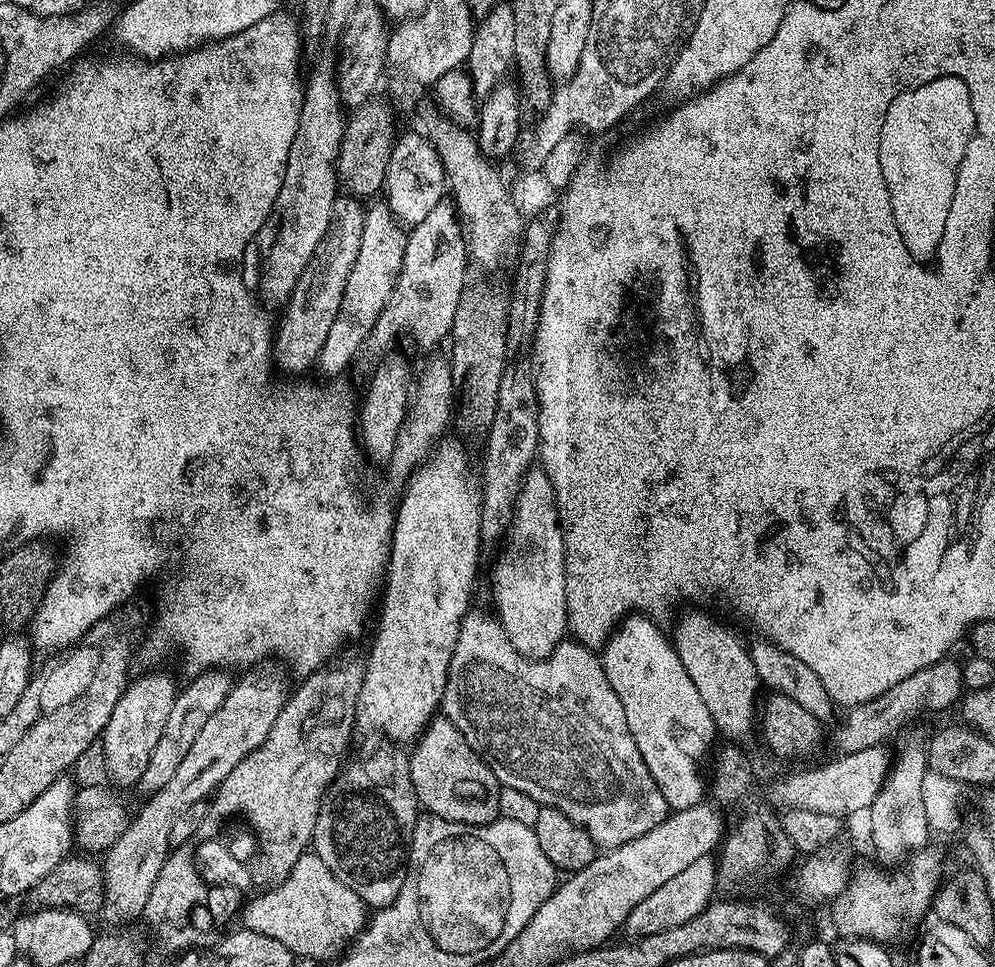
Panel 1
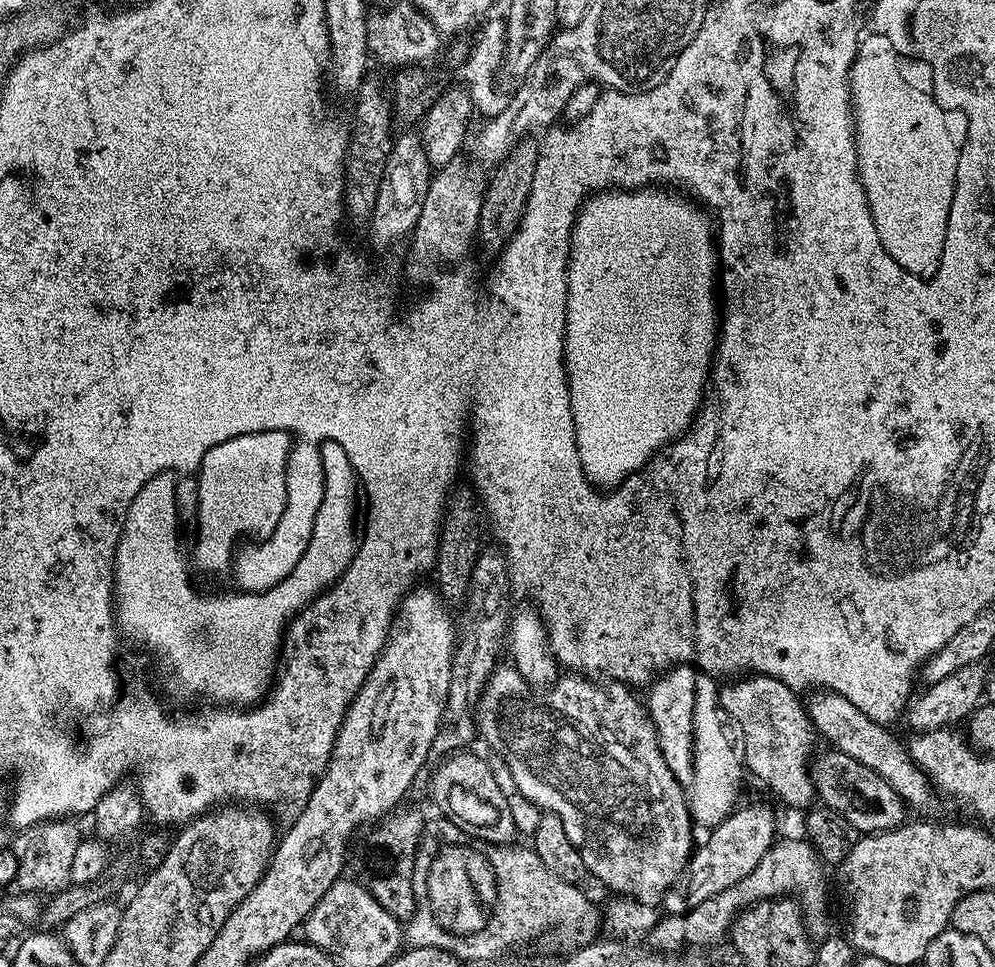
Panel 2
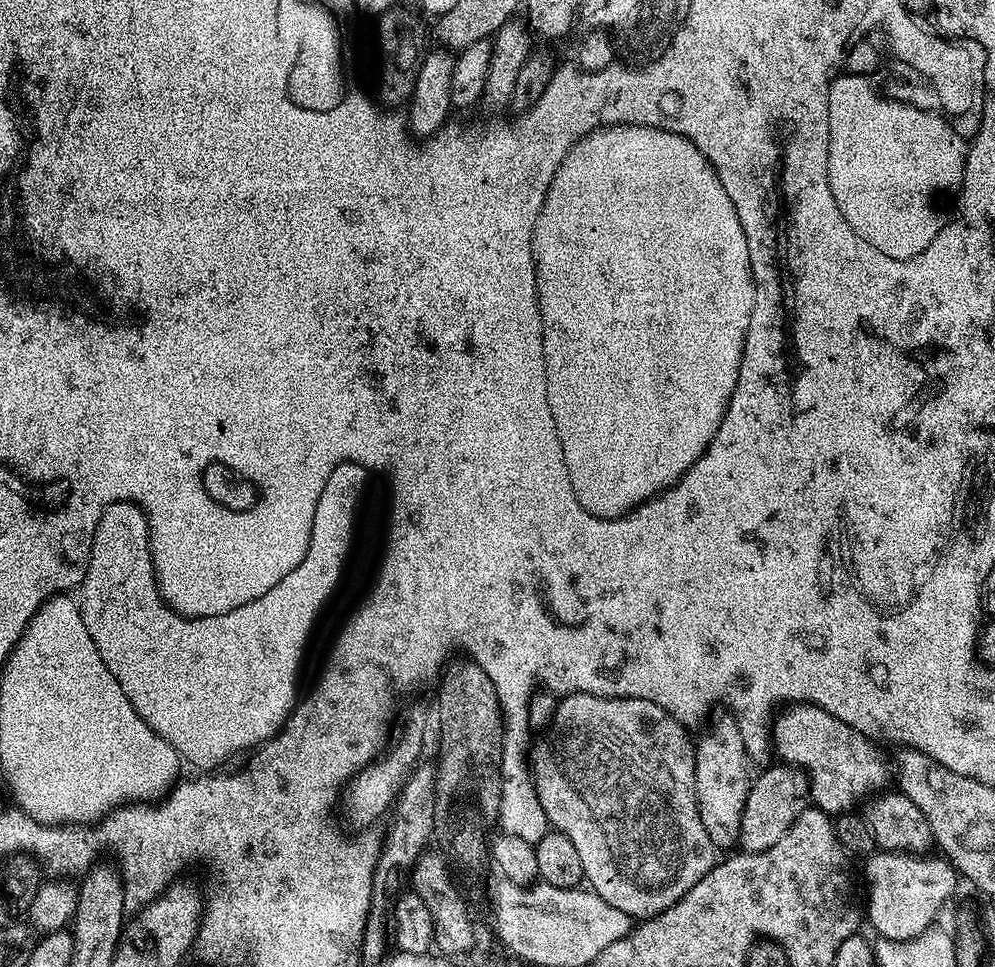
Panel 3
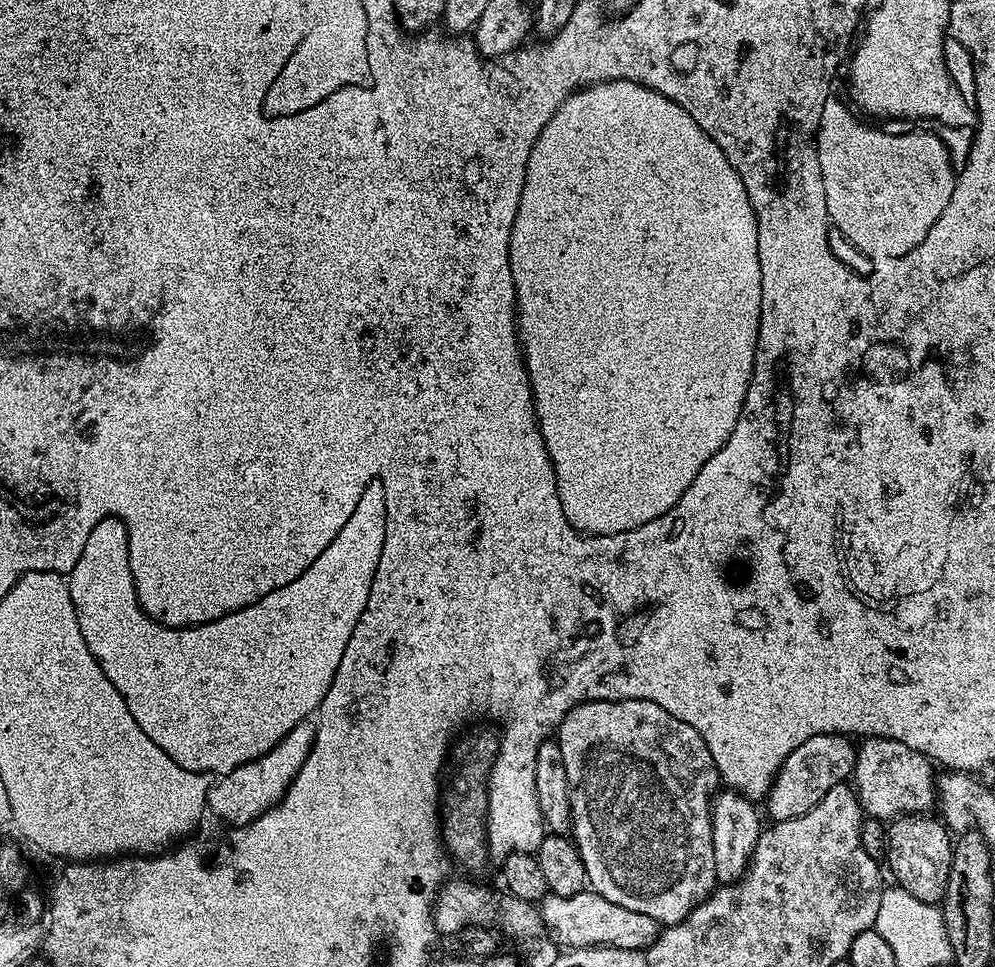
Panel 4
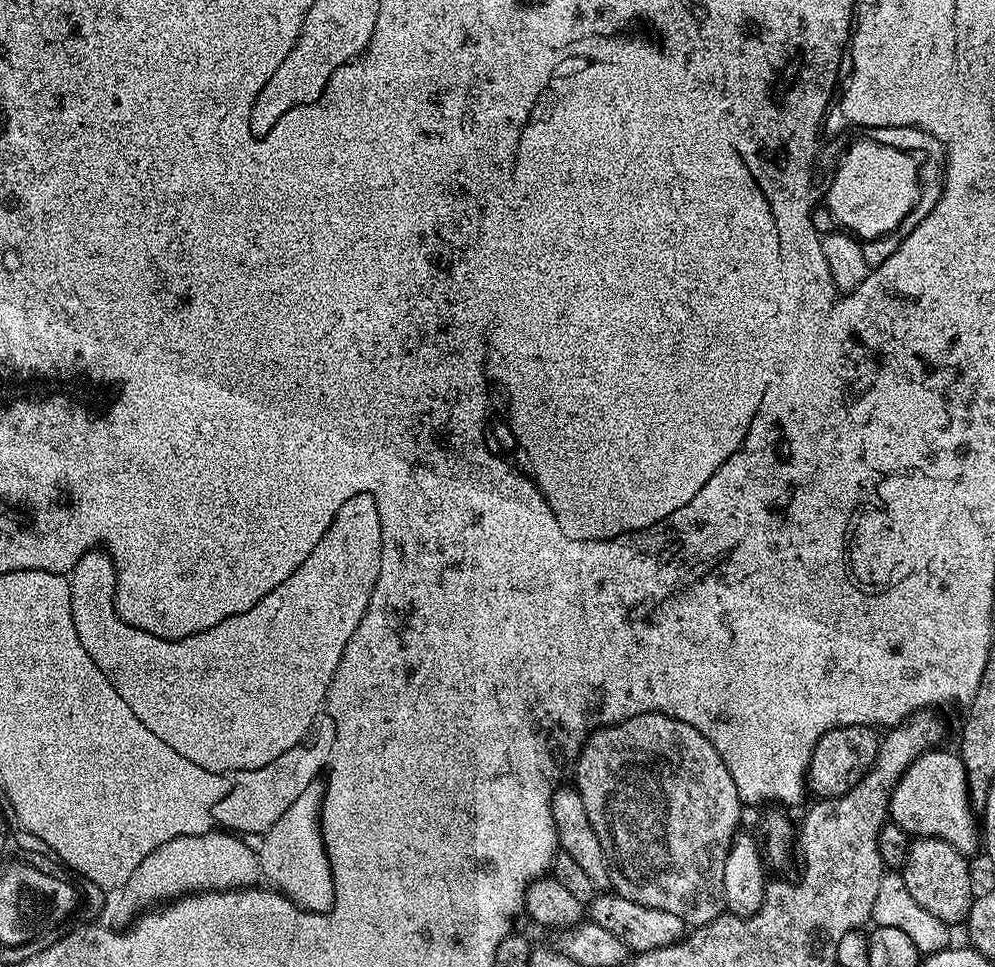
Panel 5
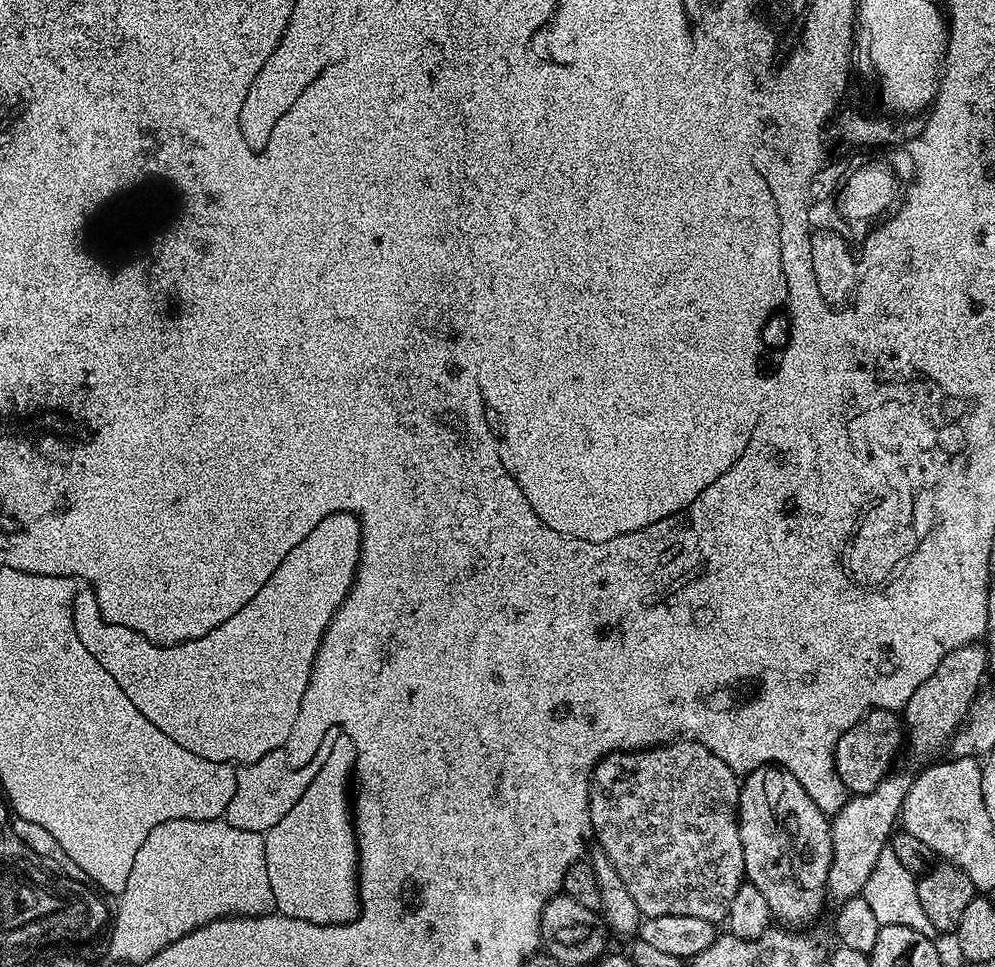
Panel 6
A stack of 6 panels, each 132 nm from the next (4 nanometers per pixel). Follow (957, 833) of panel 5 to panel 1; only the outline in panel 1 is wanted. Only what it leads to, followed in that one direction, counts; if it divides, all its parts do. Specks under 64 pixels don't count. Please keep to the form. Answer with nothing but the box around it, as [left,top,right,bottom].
[670,612,762,742]

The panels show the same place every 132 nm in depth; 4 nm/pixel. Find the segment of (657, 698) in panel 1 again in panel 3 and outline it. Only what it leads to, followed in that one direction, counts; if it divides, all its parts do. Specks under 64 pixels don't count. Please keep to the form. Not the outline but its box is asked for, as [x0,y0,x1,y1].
[694,714,750,850]

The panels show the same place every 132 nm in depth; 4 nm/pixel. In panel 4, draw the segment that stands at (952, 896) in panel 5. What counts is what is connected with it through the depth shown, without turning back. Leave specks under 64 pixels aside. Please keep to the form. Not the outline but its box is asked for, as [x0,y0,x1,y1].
[886,814,953,905]

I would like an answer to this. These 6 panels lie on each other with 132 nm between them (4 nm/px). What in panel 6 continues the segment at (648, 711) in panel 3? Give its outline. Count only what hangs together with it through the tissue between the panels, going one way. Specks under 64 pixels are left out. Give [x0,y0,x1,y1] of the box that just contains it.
[588,738,746,922]

